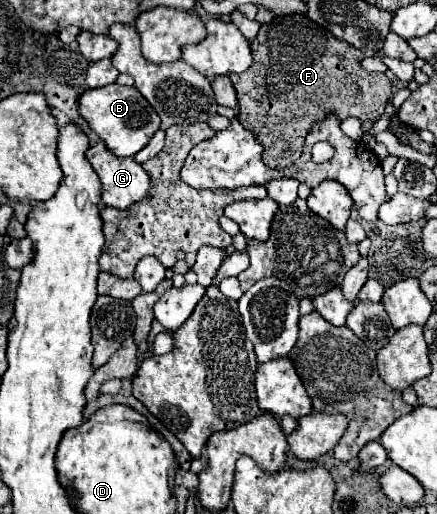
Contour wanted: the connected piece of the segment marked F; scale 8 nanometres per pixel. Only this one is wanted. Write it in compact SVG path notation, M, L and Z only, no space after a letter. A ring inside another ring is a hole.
M282 16L274 18L272 24L260 28L258 38L250 44L254 62L242 74L232 74L230 80L238 94L238 120L242 126L254 130L258 140L264 146L262 160L268 168L286 168L296 162L302 154L306 132L310 130L316 118L324 118L326 112L338 114L340 120L348 116L356 116L362 122L374 122L382 116L386 102L392 96L392 82L386 74L366 72L362 68L362 52L334 38L330 32L318 28L308 16Z

